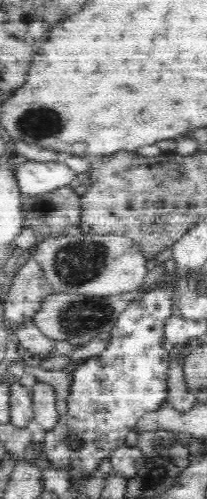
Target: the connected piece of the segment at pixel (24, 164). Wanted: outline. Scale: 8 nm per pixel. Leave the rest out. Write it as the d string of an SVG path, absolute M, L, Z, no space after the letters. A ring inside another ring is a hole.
M23 160L17 167L17 180L23 193L44 193L76 183L76 173L65 162Z

